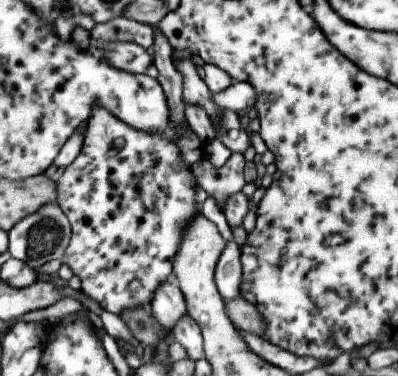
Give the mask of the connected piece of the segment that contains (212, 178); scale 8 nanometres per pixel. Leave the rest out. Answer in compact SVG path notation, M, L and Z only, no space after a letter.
M234 152L220 168L214 168L210 161L204 159L191 164L189 169L194 175L197 188L202 188L206 196L210 196L222 209L228 196L241 192L245 183L242 174L245 163L244 156Z

